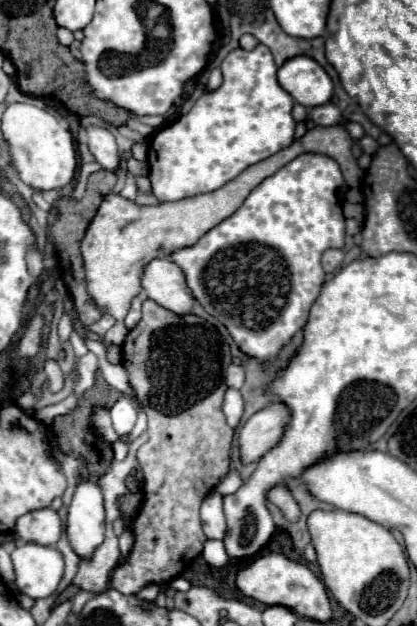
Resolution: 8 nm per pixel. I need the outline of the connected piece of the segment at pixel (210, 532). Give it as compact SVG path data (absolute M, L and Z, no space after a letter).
M211 491L201 503L201 523L207 539L223 539L227 525L223 515L223 497L217 491Z

